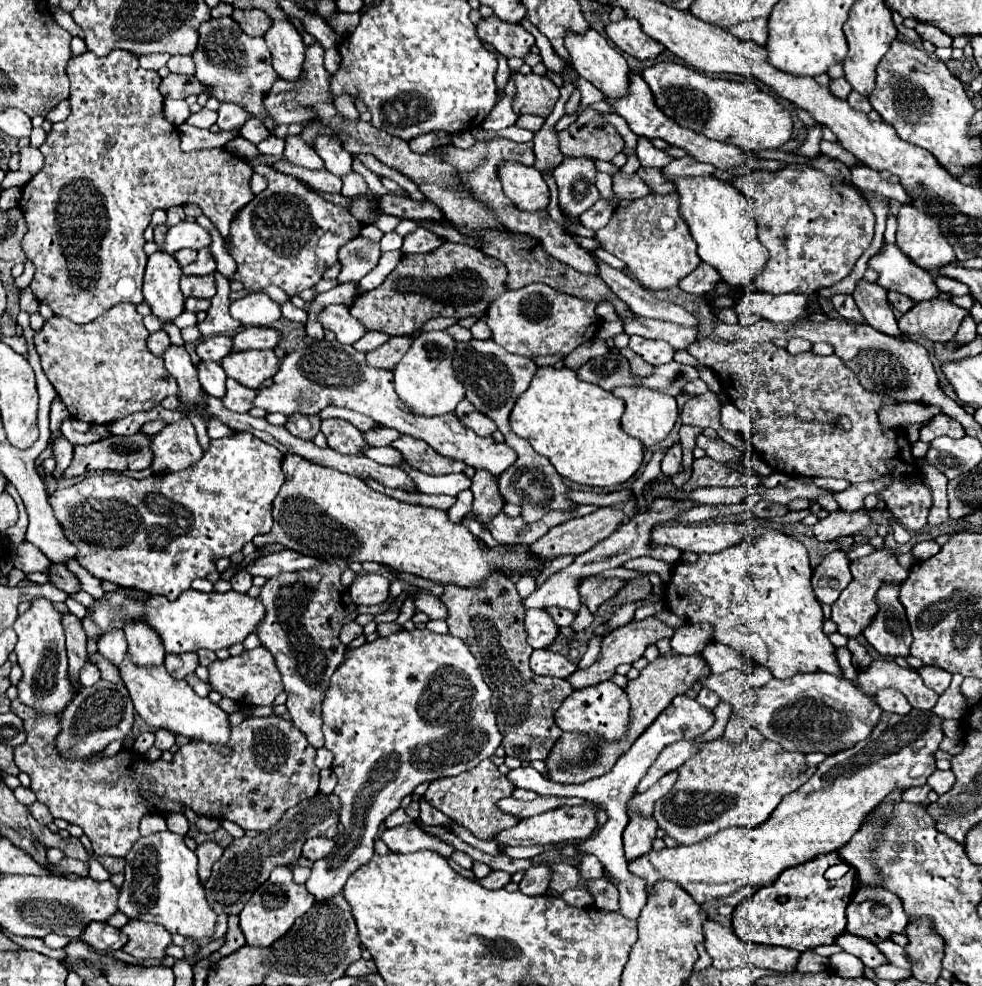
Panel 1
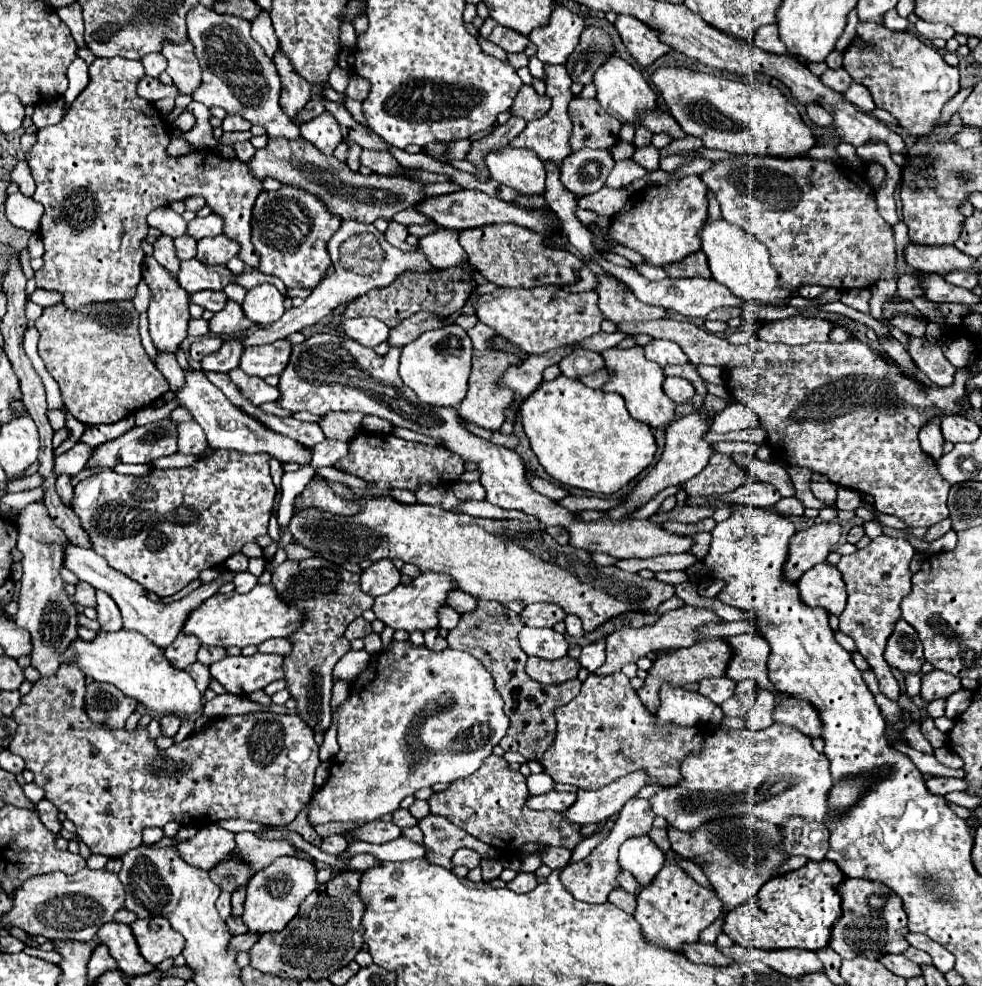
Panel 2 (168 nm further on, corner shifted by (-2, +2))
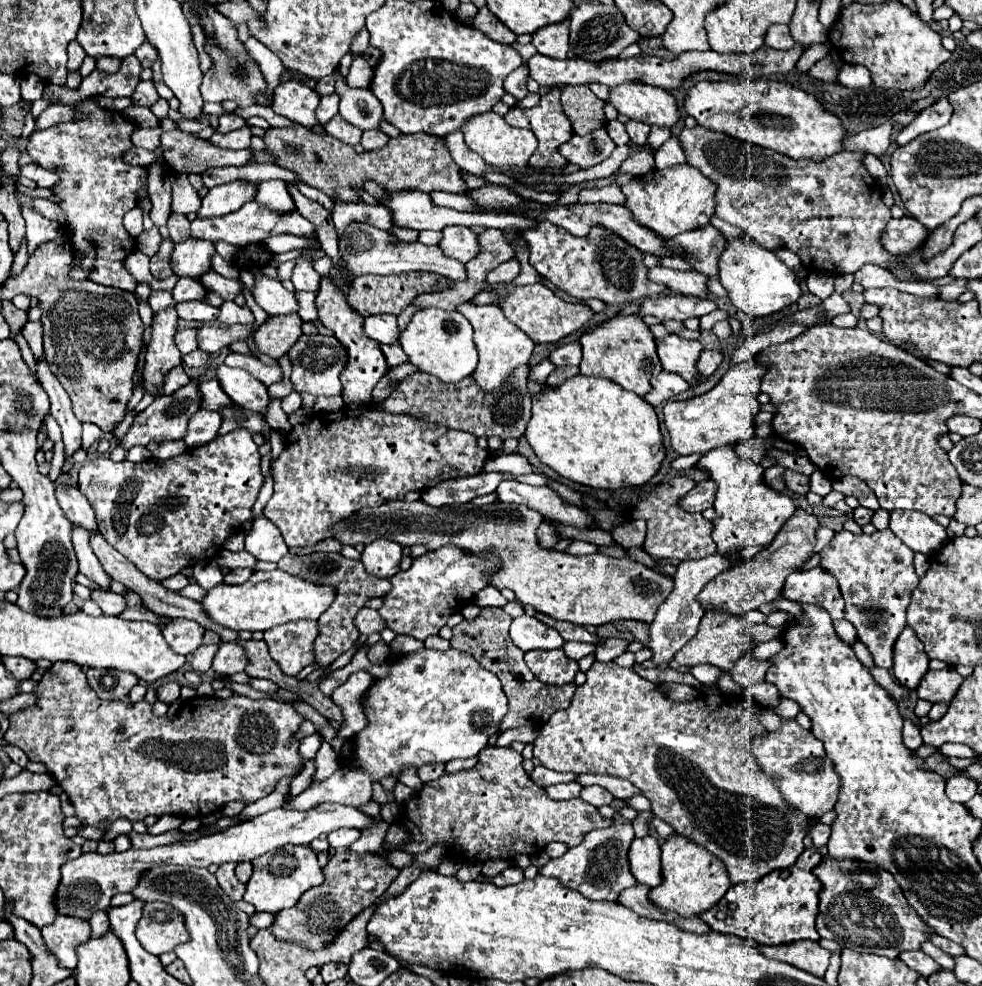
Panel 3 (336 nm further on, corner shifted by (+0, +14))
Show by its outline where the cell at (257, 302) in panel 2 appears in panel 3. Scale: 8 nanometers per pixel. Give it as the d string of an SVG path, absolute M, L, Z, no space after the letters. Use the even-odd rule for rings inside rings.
M255 269L253 275L255 275L253 297L267 311L267 315L289 315L289 313L297 313L299 303L297 303L293 291L287 291L281 285L281 281L265 277L261 269Z

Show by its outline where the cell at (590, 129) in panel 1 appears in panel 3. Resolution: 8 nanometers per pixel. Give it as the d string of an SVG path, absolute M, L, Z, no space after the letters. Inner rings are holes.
M569 85L561 91L561 107L577 135L585 135L607 123L603 101L597 99L587 85Z

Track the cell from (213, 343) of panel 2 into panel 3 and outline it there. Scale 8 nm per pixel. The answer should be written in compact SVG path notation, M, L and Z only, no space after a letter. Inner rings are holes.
M183 329L175 333L175 345L179 347L181 355L187 355L197 349L197 339L195 339L195 329Z

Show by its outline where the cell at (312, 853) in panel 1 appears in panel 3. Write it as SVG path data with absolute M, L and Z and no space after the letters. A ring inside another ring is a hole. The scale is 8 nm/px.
M337 829L337 831L329 833L327 841L333 849L347 849L359 837L361 837L361 831L357 831L357 829Z

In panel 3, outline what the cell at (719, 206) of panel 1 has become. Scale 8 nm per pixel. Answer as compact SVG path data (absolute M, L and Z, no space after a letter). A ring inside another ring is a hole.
M739 239L727 243L719 259L719 279L727 289L731 303L751 317L769 317L797 303L801 297L801 285L795 273L783 261L779 261L773 251L763 249L761 245L749 245Z

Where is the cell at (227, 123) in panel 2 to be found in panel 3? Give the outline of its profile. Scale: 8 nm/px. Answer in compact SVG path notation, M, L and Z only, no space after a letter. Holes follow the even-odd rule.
M225 113L225 115L219 117L219 127L217 127L217 131L219 131L219 133L229 133L229 131L241 129L241 127L245 127L245 125L247 125L245 119L241 119L241 117L233 115L233 113Z

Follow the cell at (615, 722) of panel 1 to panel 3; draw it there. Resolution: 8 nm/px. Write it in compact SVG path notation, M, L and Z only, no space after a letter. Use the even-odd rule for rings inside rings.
M595 661L591 665L591 669L587 671L587 681L581 687L577 687L571 705L563 711L553 713L551 719L543 725L541 735L533 743L533 753L541 761L541 765L545 765L547 769L559 771L559 773L567 773L567 771L573 771L577 775L607 773L607 775L617 775L617 777L629 779L651 801L651 811L659 819L669 823L675 829L675 833L679 833L683 837L691 837L693 841L697 841L699 845L709 849L715 857L719 857L725 863L731 883L747 883L747 881L757 881L775 869L791 867L805 849L803 837L805 837L805 825L809 825L809 817L805 817L805 813L797 813L797 809L793 809L791 805L785 805L785 799L781 797L781 791L777 789L777 783L769 781L769 777L765 777L765 773L761 773L761 769L757 769L757 761L753 761L753 755L749 753L749 741L753 741L753 737L765 735L765 727L757 719L757 709L759 709L759 705L749 697L739 699L739 697L729 697L723 693L703 695L703 699L697 697L693 701L679 703L679 701L673 701L667 695L663 695L659 691L659 687L655 687L655 683L641 679L633 669L619 667L613 661L611 663L597 663Z

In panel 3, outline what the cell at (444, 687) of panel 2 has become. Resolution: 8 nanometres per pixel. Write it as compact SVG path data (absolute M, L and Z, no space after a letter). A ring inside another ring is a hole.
M419 649L417 653L403 655L397 663L389 665L389 677L377 679L373 689L367 695L365 715L369 719L369 727L365 727L359 735L355 735L355 749L347 755L339 769L323 783L313 783L301 795L293 799L293 803L285 803L289 809L308 811L309 809L333 801L341 805L359 807L371 801L371 781L381 781L387 775L397 777L403 767L421 767L427 763L447 763L451 759L475 757L489 741L491 735L499 733L499 725L507 715L507 697L501 689L499 679L485 671L473 657L461 653L457 649L435 651L435 649Z

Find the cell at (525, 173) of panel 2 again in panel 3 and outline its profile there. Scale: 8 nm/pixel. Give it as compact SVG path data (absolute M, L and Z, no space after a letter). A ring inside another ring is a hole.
M493 111L477 117L469 117L469 121L461 125L459 131L465 135L465 143L477 155L481 155L487 165L493 165L493 167L513 167L513 165L525 167L529 157L537 149L537 139L529 129L515 129L511 125L505 125L505 119Z

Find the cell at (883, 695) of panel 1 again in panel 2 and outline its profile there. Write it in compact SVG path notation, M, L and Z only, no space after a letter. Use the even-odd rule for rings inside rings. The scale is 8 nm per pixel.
M879 535L865 549L859 549L853 555L843 555L837 565L847 585L847 605L839 615L839 629L855 641L857 651L867 659L869 667L879 679L879 691L893 703L899 701L901 689L891 673L891 667L883 659L883 647L893 631L895 621L901 617L899 603L911 591L913 573L909 569L909 563L913 555L915 549L911 549L911 543L907 543L905 539Z

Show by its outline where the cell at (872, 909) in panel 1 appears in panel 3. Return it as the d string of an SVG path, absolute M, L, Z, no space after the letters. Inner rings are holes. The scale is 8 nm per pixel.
M821 851L821 863L813 869L813 875L821 881L817 933L823 939L833 939L841 949L849 947L859 953L897 959L903 951L919 951L927 935L935 933L921 921L915 909L909 907L895 879L877 865L853 859L833 859L827 851Z

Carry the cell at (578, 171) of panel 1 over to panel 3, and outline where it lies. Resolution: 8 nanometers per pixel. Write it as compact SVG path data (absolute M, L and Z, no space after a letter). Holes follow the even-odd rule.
M605 127L595 129L593 133L587 133L583 137L573 135L567 143L563 143L559 147L561 155L565 159L569 159L569 163L579 165L581 169L587 169L587 167L593 167L593 165L605 161L613 153L613 149L615 149L615 145L613 145L611 137L607 135Z

